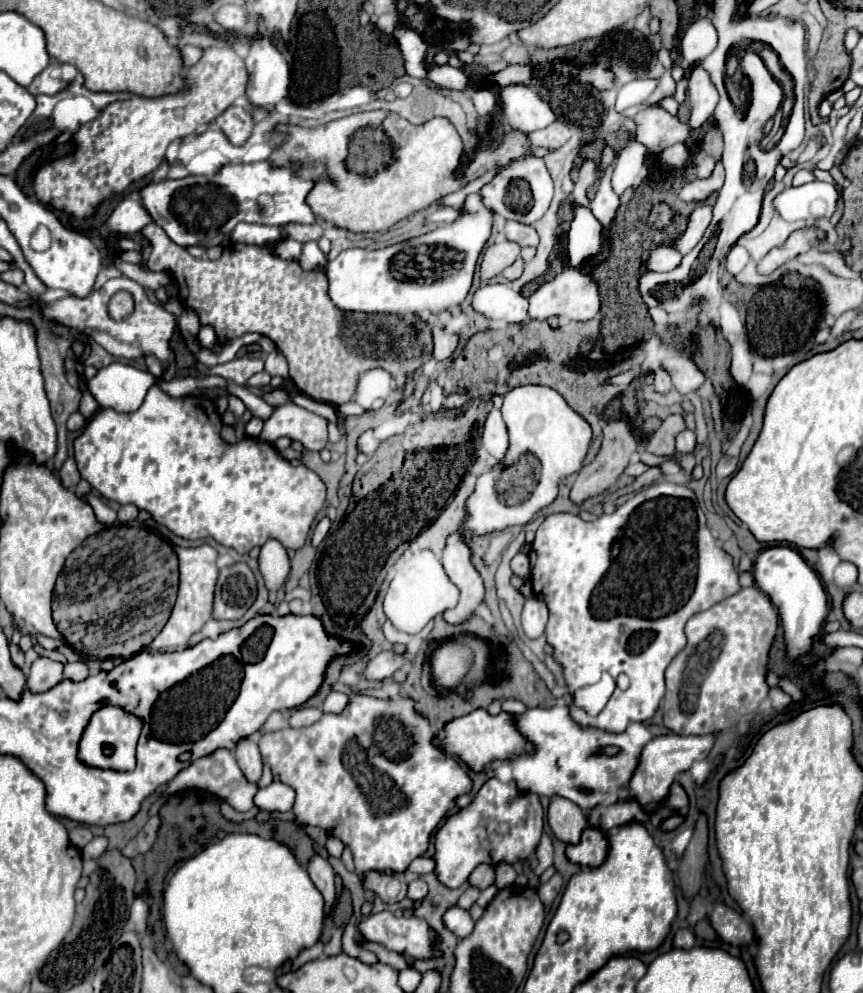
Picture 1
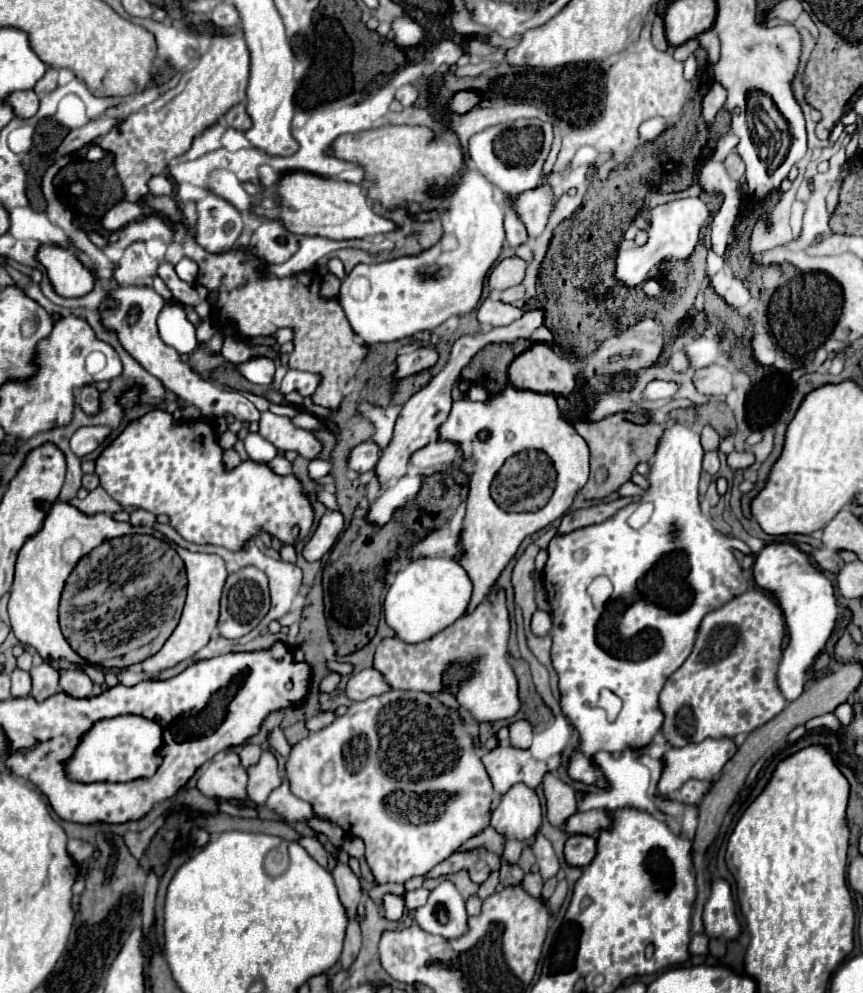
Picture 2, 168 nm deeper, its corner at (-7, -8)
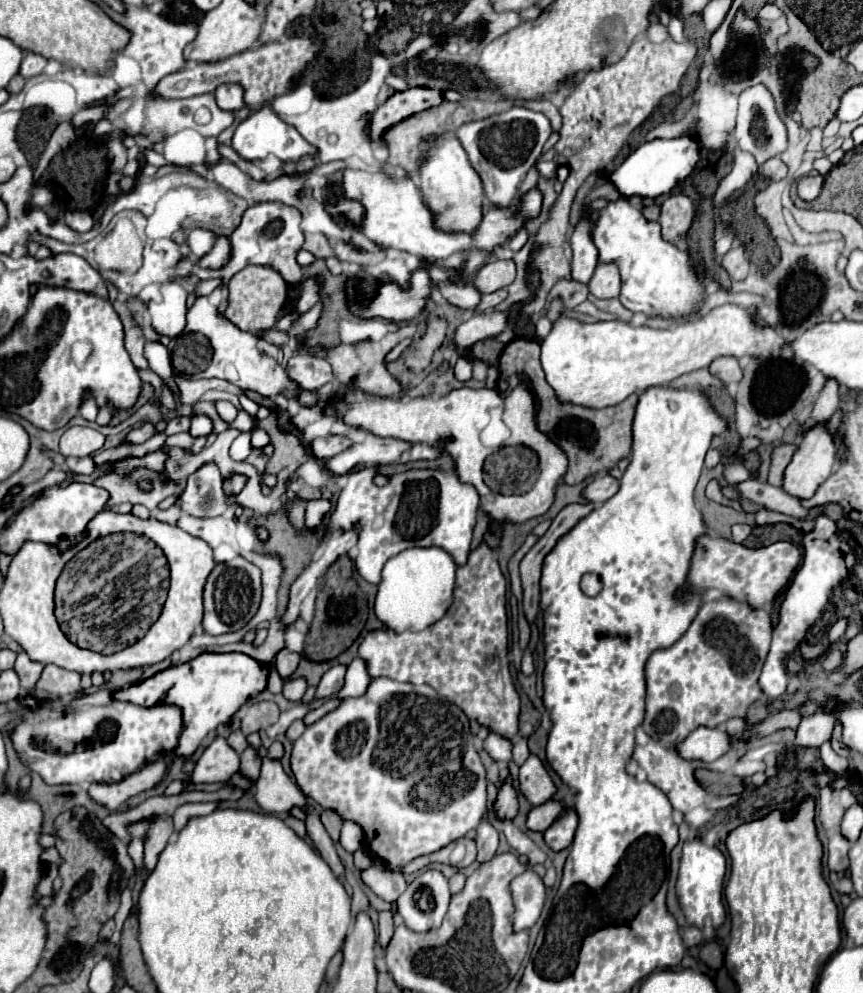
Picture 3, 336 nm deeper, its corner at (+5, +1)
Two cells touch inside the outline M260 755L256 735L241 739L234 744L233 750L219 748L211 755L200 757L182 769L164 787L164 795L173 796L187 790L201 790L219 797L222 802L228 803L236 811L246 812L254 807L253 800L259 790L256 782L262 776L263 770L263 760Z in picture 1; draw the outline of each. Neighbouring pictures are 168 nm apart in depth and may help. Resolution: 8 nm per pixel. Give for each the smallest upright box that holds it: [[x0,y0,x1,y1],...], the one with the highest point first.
[[233,735,263,784],[163,748,259,812]]

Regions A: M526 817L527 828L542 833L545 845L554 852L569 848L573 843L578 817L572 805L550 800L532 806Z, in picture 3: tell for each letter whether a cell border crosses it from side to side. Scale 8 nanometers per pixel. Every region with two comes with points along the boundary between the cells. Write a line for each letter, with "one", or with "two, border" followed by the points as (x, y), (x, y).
A: two, border (567, 806), (554, 820), (542, 833)

